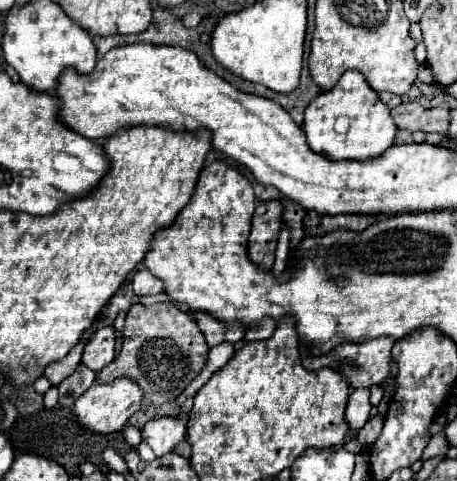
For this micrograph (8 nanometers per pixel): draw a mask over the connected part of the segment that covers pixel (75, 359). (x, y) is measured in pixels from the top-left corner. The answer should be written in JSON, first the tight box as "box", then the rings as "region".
{"box":[45,329,91,385],"region":[[[91,329],[81,337],[79,345],[75,345],[75,347],[71,349],[71,353],[69,353],[63,361],[57,361],[57,363],[53,363],[53,365],[49,365],[49,367],[45,369],[45,377],[49,377],[53,385],[59,385],[59,383],[61,383],[61,379],[65,379],[67,375],[71,375],[71,373],[73,373],[73,369],[81,363],[83,345],[85,345],[85,341],[89,339],[89,335],[91,335]]]}

